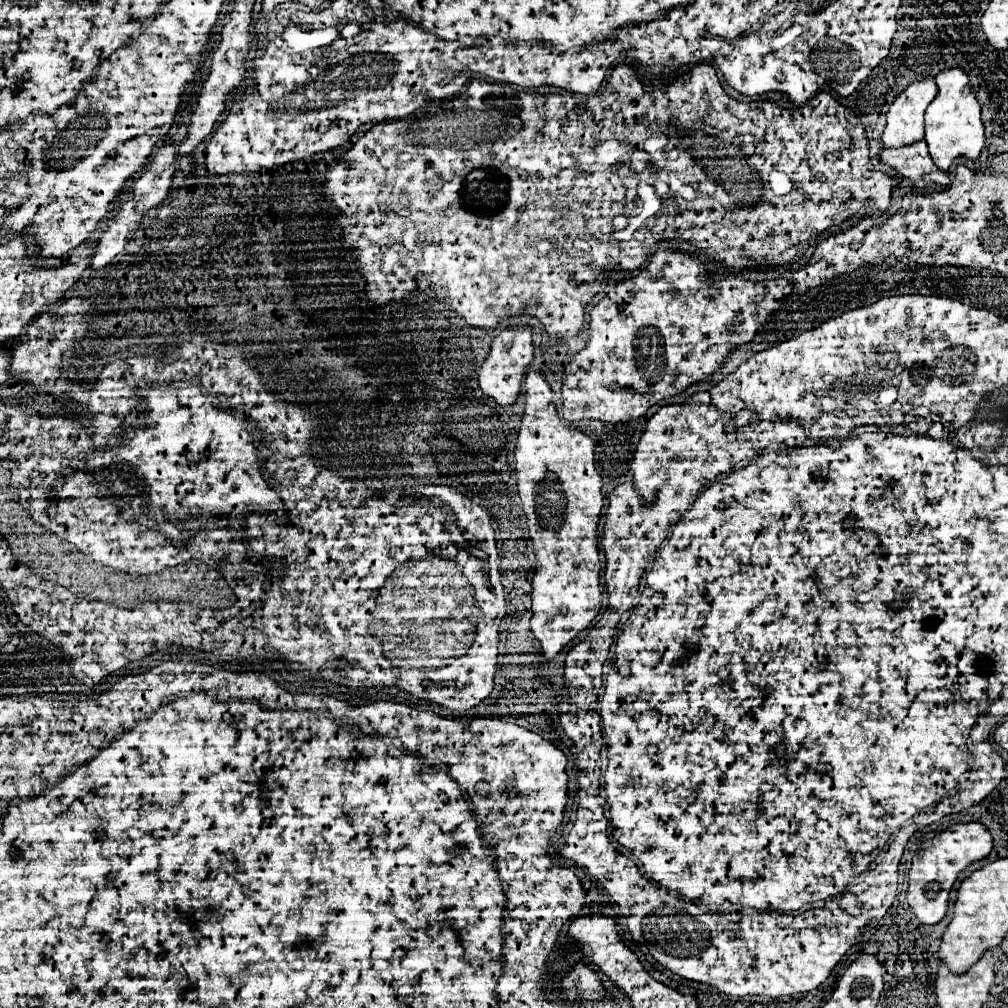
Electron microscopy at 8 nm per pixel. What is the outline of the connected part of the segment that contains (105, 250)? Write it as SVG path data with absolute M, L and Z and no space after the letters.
M137 197L127 201L121 207L119 215L115 219L111 219L109 229L99 239L99 245L97 245L97 249L95 249L93 257L91 257L91 267L93 269L101 269L101 267L109 265L113 261L113 257L123 251L123 247L127 245L127 241L135 233L137 225L143 219L143 213L139 213L135 209L135 203L137 203Z

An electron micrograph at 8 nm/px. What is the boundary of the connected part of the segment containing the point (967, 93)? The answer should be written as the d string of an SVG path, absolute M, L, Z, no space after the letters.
M961 67L941 71L939 75L935 75L935 83L939 87L939 93L925 111L925 141L935 165L947 171L953 159L959 155L969 159L979 157L985 143L985 127L981 121L981 105L977 101L975 89L969 81L969 75Z

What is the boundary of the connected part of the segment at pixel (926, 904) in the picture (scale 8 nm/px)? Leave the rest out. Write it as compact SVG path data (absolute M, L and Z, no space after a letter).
M959 823L935 835L933 839L921 843L921 849L915 853L911 869L909 869L909 889L907 889L907 903L917 915L917 919L925 925L939 923L945 917L949 891L957 875L969 863L987 857L991 849L993 849L993 837L989 829L981 823Z

